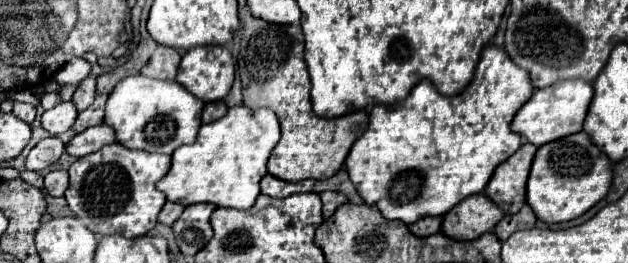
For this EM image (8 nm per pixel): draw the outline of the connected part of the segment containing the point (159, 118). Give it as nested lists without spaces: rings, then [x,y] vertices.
[[[141,74],[123,78],[107,98],[105,124],[115,130],[117,142],[131,150],[173,154],[183,144],[193,144],[201,126],[203,102],[177,82],[161,82]]]

